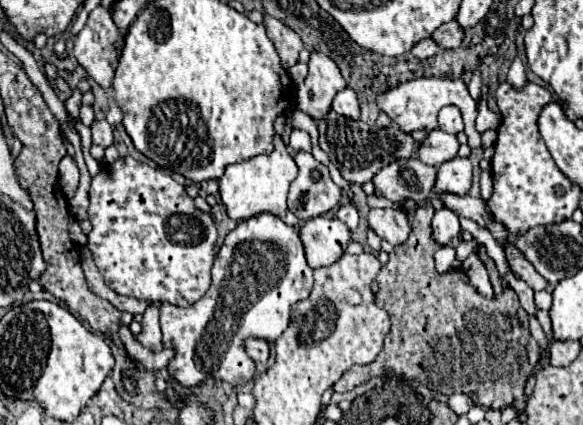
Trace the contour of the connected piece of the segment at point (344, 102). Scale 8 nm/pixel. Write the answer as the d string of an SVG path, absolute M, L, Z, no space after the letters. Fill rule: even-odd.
M344 88L340 94L336 94L336 98L332 102L332 110L338 112L340 116L358 120L360 118L360 104L358 104L356 92L350 88Z

